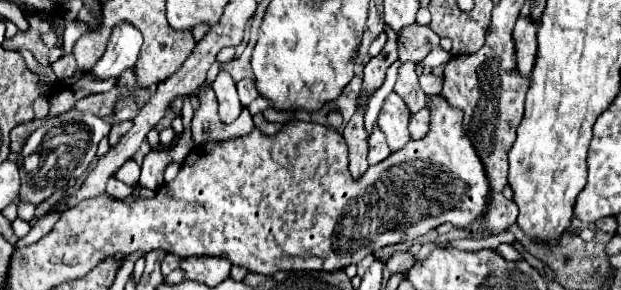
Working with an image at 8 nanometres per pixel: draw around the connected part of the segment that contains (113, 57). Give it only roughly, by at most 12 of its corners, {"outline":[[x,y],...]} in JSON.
{"outline":[[118,24],[102,60],[90,70],[104,80],[136,64],[142,36]]}

